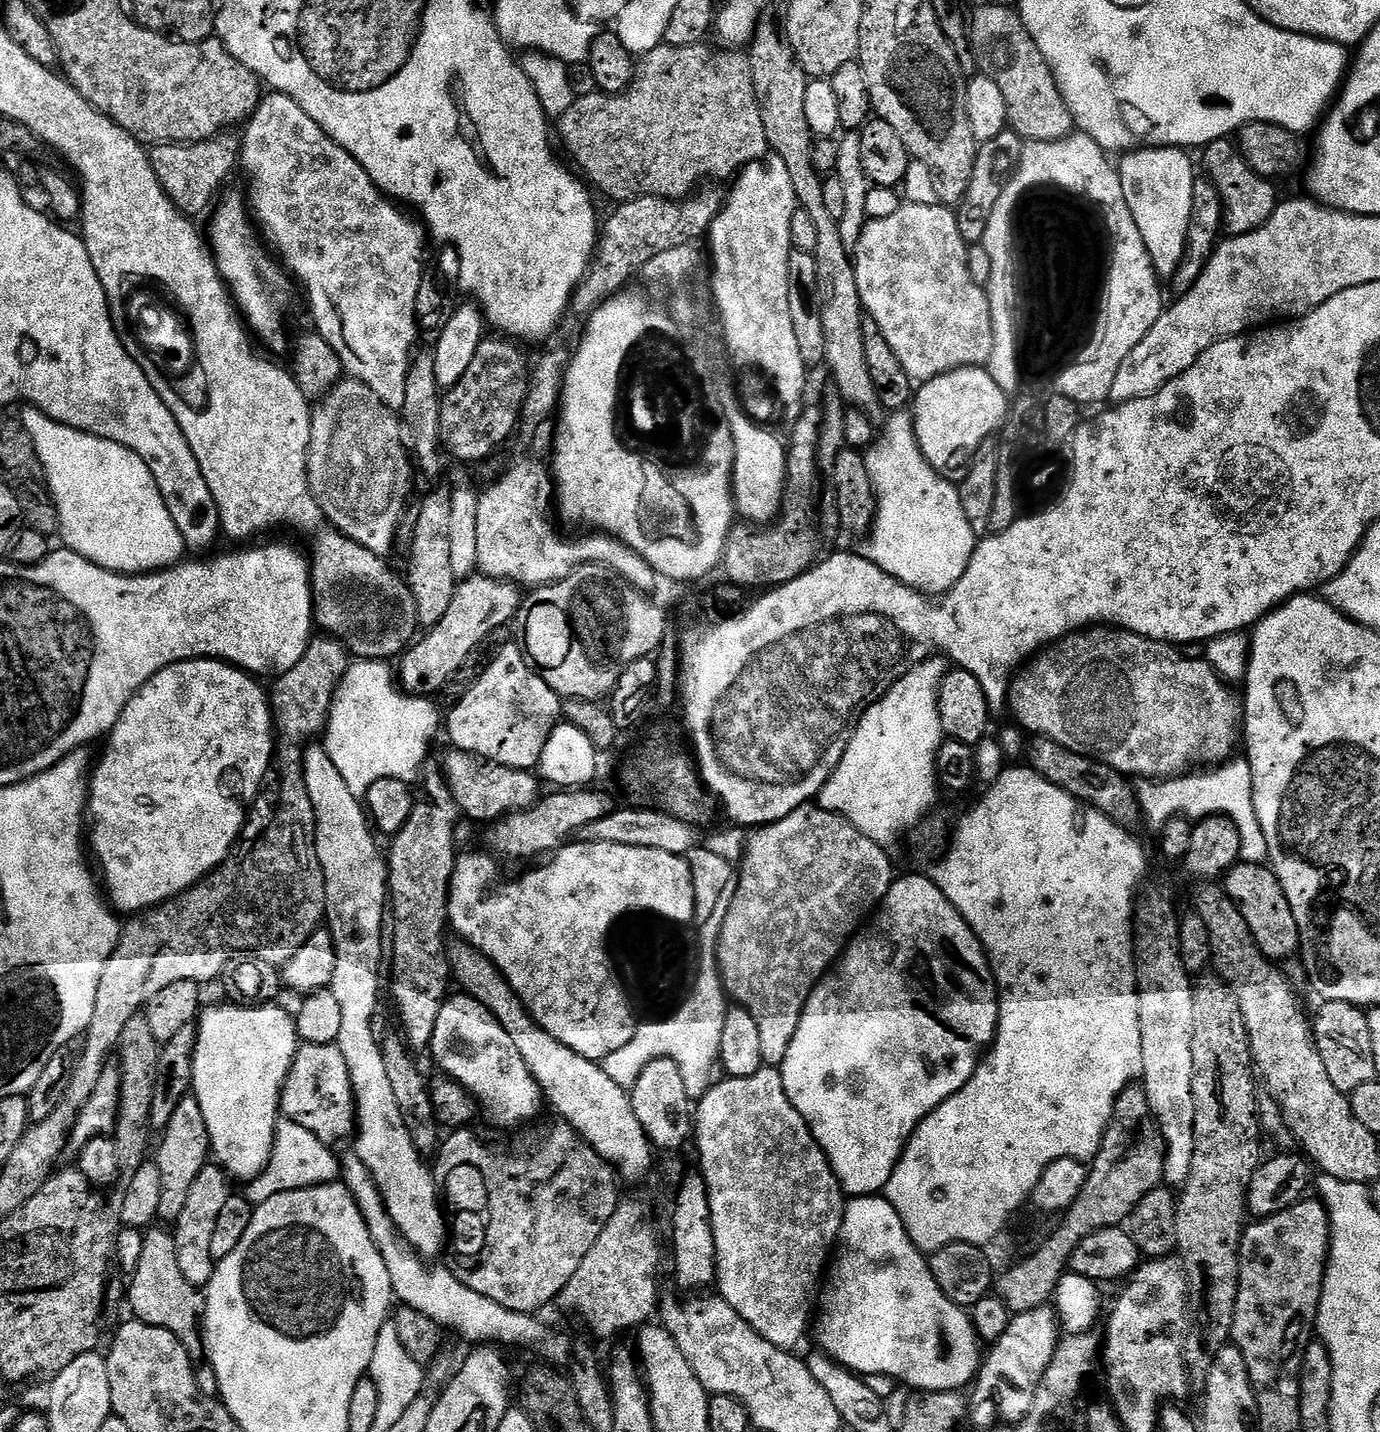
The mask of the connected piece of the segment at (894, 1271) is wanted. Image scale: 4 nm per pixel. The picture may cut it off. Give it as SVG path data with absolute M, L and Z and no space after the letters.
M883 1198L877 1200L852 1200L849 1199L844 1205L844 1217L842 1218L842 1230L840 1236L836 1239L834 1249L834 1259L826 1272L826 1279L818 1293L818 1307L814 1312L814 1336L819 1351L825 1352L829 1358L838 1364L859 1374L861 1377L868 1375L888 1375L901 1385L907 1386L912 1390L921 1392L955 1392L963 1389L963 1384L971 1385L978 1369L982 1363L982 1344L972 1328L972 1321L969 1313L965 1309L959 1308L950 1298L942 1294L938 1282L934 1282L934 1274L930 1270L925 1253L917 1248L916 1243L908 1237L906 1226L902 1218L898 1218L898 1210L890 1206L890 1202Z

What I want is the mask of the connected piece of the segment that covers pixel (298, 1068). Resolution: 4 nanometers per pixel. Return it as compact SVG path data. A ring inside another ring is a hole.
M301 1043L297 1047L284 1089L280 1091L280 1110L284 1120L310 1130L323 1144L336 1146L339 1140L353 1135L356 1102L352 1094L350 1070L339 1046Z

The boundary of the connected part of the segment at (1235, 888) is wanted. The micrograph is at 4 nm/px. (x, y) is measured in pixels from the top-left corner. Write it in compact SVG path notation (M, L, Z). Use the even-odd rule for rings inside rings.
M1237 862L1222 877L1224 893L1238 906L1238 914L1246 918L1246 926L1250 926L1250 934L1254 934L1254 942L1258 950L1273 962L1288 960L1300 951L1300 931L1298 922L1294 922L1294 910L1290 910L1290 902L1286 902L1286 894L1282 890L1282 882L1272 873L1271 867L1264 864L1246 864Z

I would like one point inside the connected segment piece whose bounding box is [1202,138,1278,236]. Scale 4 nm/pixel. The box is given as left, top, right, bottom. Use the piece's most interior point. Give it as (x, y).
(1249, 200)

